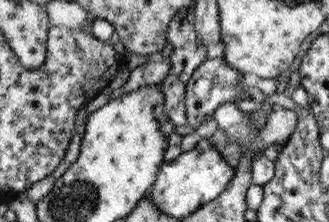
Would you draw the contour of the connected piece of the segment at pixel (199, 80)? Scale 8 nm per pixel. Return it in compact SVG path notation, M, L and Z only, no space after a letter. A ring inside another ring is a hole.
M209 59L203 61L186 83L185 88L185 117L188 125L195 127L201 125L207 117L213 116L224 103L236 103L245 99L247 93L243 91L241 86L242 79L245 77L241 71L237 71L226 63L225 59Z

